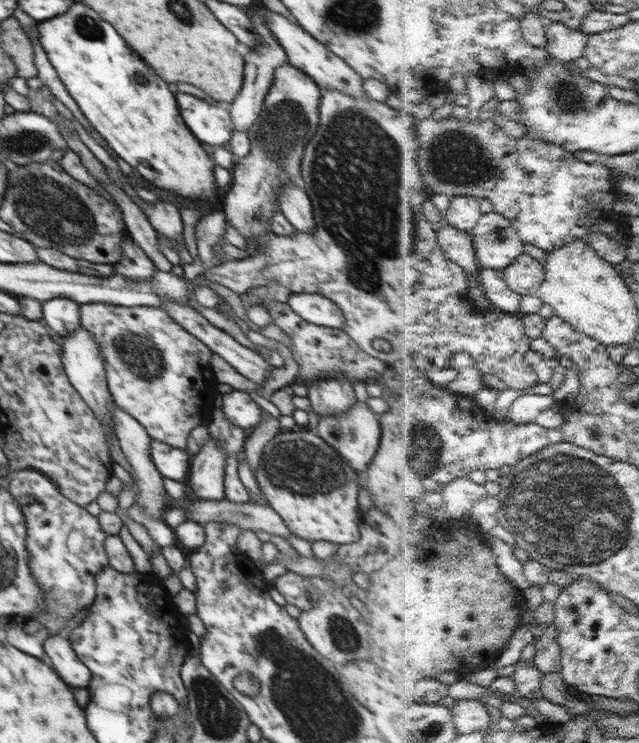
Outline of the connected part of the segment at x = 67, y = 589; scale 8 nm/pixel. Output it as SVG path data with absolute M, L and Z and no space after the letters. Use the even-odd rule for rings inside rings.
M33 469L18 470L10 474L8 491L20 504L27 529L26 544L29 554L29 566L31 575L36 579L38 587L44 593L44 610L38 615L38 622L42 622L51 634L64 634L62 628L68 624L68 620L78 614L84 606L92 604L96 599L96 575L108 567L107 551L105 550L105 538L108 536L102 531L98 518L86 511L85 507L72 502L63 496L55 484L45 475Z

